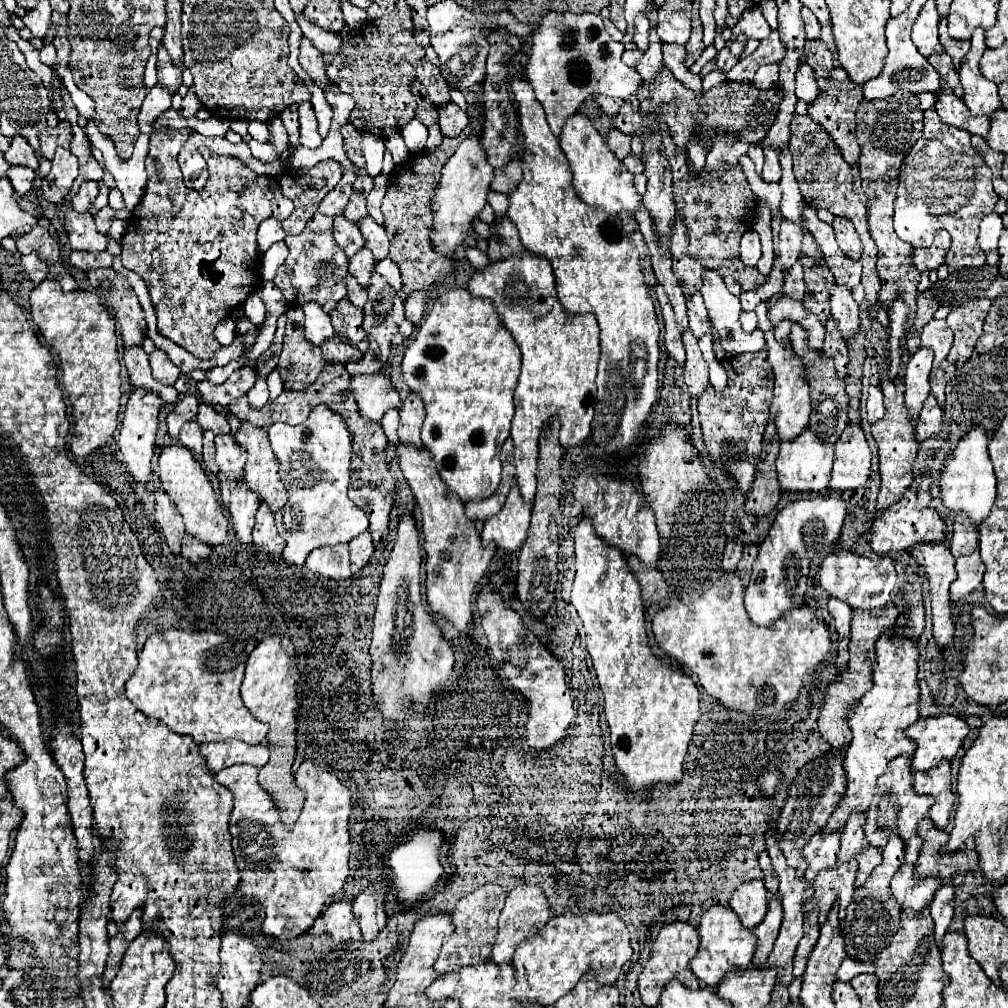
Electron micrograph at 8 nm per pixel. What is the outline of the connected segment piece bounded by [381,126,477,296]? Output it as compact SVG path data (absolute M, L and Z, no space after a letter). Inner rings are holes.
M467 126L463 136L443 138L443 142L433 150L409 154L409 158L403 164L397 164L389 174L389 186L381 202L381 212L385 216L385 232L391 244L389 258L399 266L403 276L403 290L401 290L403 296L409 296L415 290L427 290L437 278L447 276L455 266L451 258L433 252L429 244L429 224L431 224L429 200L433 196L437 180L441 178L441 166L445 166L445 162L453 156L457 146L473 134L477 132L471 126Z

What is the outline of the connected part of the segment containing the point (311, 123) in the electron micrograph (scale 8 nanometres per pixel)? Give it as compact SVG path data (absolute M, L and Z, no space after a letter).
M303 102L299 106L299 122L301 122L301 146L307 146L307 148L319 146L323 138L317 132L317 118L309 102Z

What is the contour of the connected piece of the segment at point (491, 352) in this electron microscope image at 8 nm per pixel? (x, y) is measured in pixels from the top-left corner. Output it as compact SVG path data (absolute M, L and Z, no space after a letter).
M463 288L443 292L433 308L429 310L425 322L421 324L417 336L407 346L403 356L403 380L409 388L419 394L425 402L425 422L421 426L423 446L433 454L437 470L449 490L453 490L463 502L489 498L501 480L501 460L499 450L509 438L511 418L515 412L513 392L521 368L521 350L513 336L499 320L493 302L487 298L473 298Z

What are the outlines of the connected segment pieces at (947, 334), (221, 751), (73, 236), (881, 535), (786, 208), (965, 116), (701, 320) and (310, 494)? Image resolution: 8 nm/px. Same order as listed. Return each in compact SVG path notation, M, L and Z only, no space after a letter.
M933 318L921 330L921 344L927 348L933 348L933 352L935 352L933 368L937 368L937 364L941 360L945 360L945 356L949 354L949 350L953 346L953 332L949 330L945 320Z
M241 740L201 744L201 754L207 760L207 766L213 774L217 770L233 766L233 764L253 764L253 766L261 768L269 760L267 746L261 746L261 744L259 746L249 746Z
M75 210L65 212L65 230L73 250L103 252L107 248L107 236L97 232L91 212L79 214Z
M911 488L903 494L903 498L891 506L885 508L877 514L875 522L873 522L873 538L871 538L871 548L875 554L885 556L891 552L901 552L901 550L909 550L915 542L925 540L925 542L939 542L943 540L947 534L947 526L945 522L939 518L939 514L931 508L921 508L917 504L917 494L911 492Z
M785 146L785 150L779 150L779 164L781 164L781 180L779 180L779 186L781 186L781 216L803 226L805 228L805 222L801 218L801 204L803 204L803 196L799 192L799 186L795 182L795 176L793 176L793 170L791 170L791 154L789 154L789 148Z
M941 82L941 90L937 92L935 110L943 122L953 124L957 128L963 128L971 134L985 136L989 132L989 118L985 118L985 116L977 118L977 116L969 114L969 108L965 106L965 102L961 98L957 98L945 82Z
M691 294L691 298L687 296L687 314L689 314L689 328L693 330L693 334L697 334L697 338L703 336L709 330L709 324L707 324L709 314L699 294Z
M341 458L341 466L337 466L337 470L325 472L329 474L321 474L321 478L299 478L295 484L289 484L289 502L275 514L276 528L287 544L281 556L285 562L293 562L293 566L303 566L313 548L349 542L369 526L365 512L347 498L351 460L349 466L345 466L345 458Z

